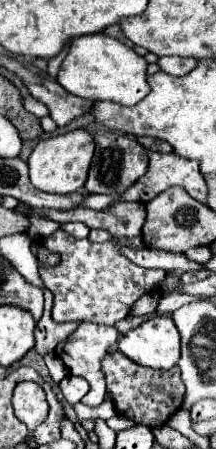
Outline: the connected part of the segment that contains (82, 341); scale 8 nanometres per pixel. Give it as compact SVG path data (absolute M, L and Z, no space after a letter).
M80 324L64 342L60 342L56 346L56 354L64 360L64 364L68 366L70 374L82 376L88 384L90 390L88 394L82 398L82 404L86 406L100 406L104 402L104 394L106 394L106 382L104 382L104 374L100 370L100 360L104 358L104 354L108 352L108 348L118 340L118 330L114 326L98 326L98 324Z

